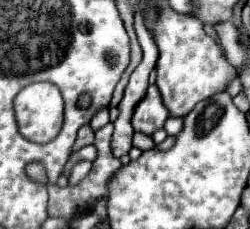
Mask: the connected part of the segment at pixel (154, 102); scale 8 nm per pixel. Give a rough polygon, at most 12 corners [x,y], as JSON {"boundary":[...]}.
{"boundary":[[150,85],[132,125],[144,135],[164,127],[170,113]]}

